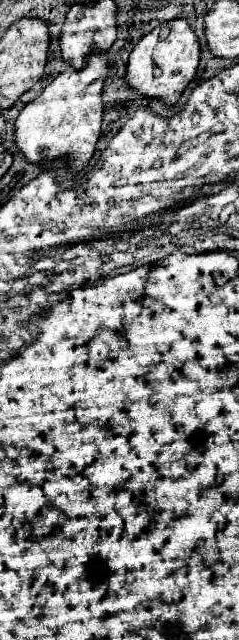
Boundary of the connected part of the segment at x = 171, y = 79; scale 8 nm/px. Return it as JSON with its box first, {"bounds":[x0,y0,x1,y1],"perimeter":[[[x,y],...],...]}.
{"bounds":[126,18,200,104],"perimeter":[[[174,18],[166,24],[158,24],[150,34],[142,36],[130,52],[126,80],[140,96],[154,96],[166,104],[176,104],[184,88],[196,76],[200,62],[200,42],[186,18]]]}

